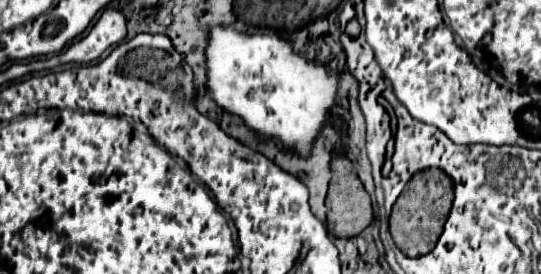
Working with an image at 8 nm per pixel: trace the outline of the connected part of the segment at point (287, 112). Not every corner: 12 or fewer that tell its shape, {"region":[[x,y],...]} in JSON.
{"region":[[209,31],[207,87],[309,155],[335,73],[278,34]]}

